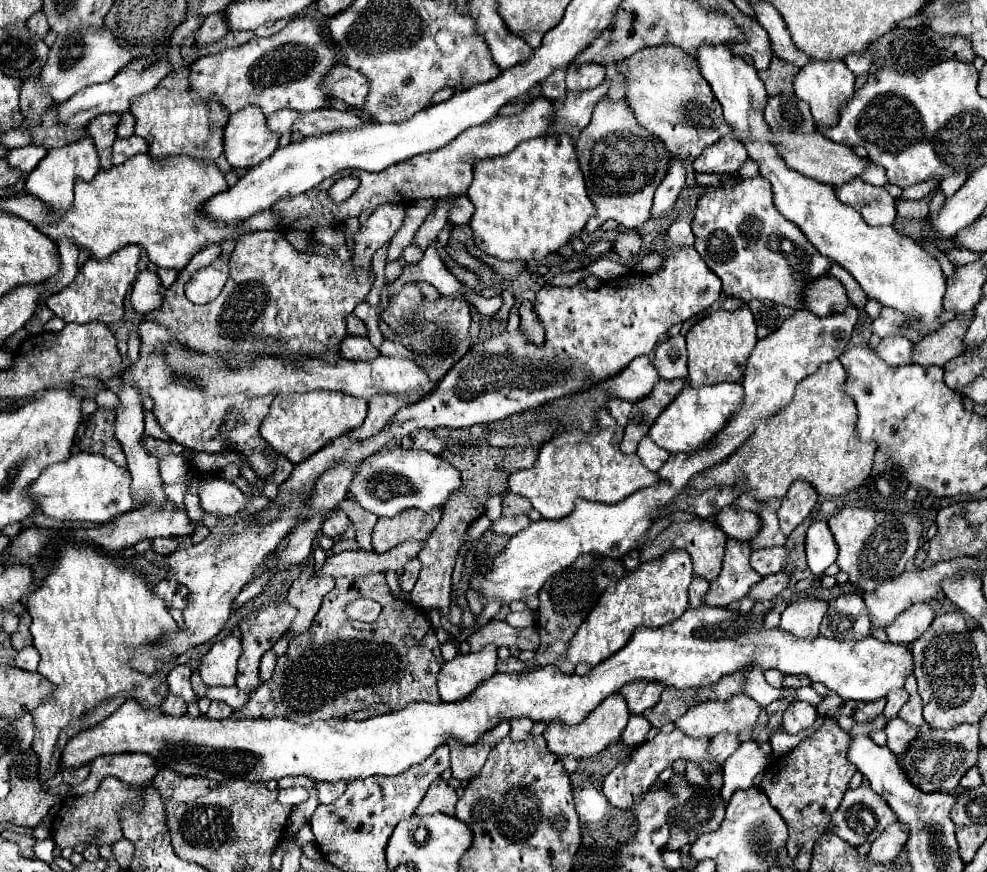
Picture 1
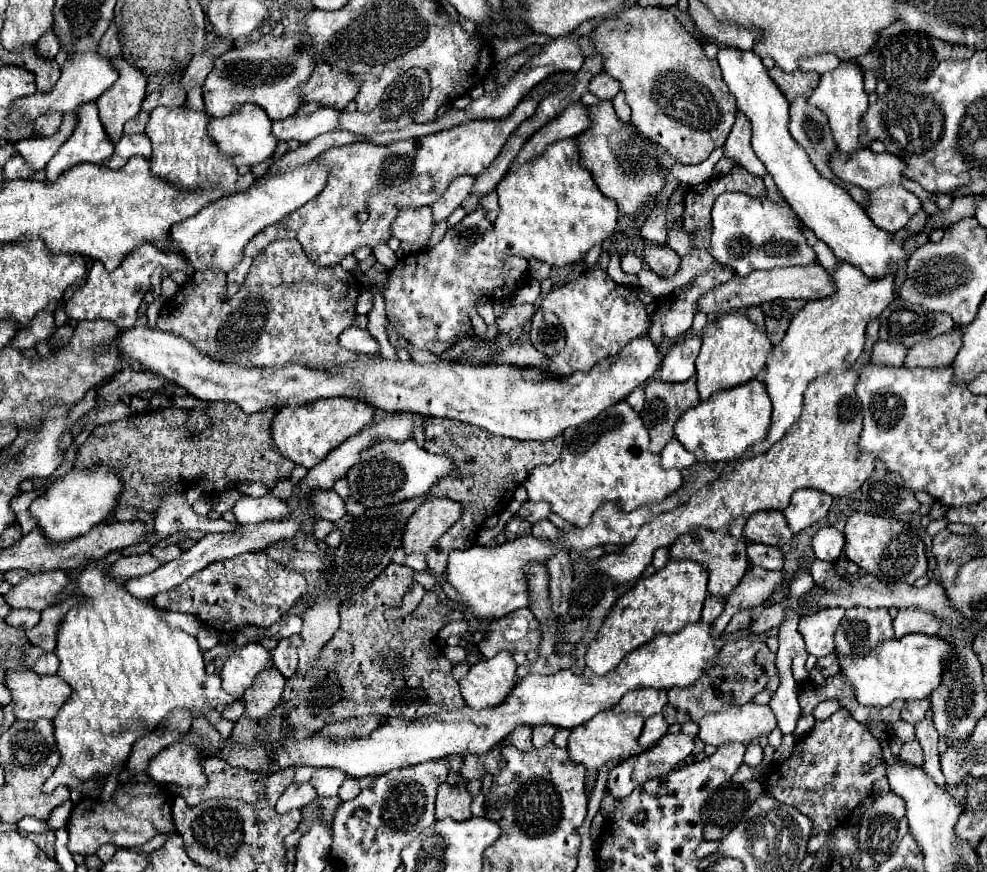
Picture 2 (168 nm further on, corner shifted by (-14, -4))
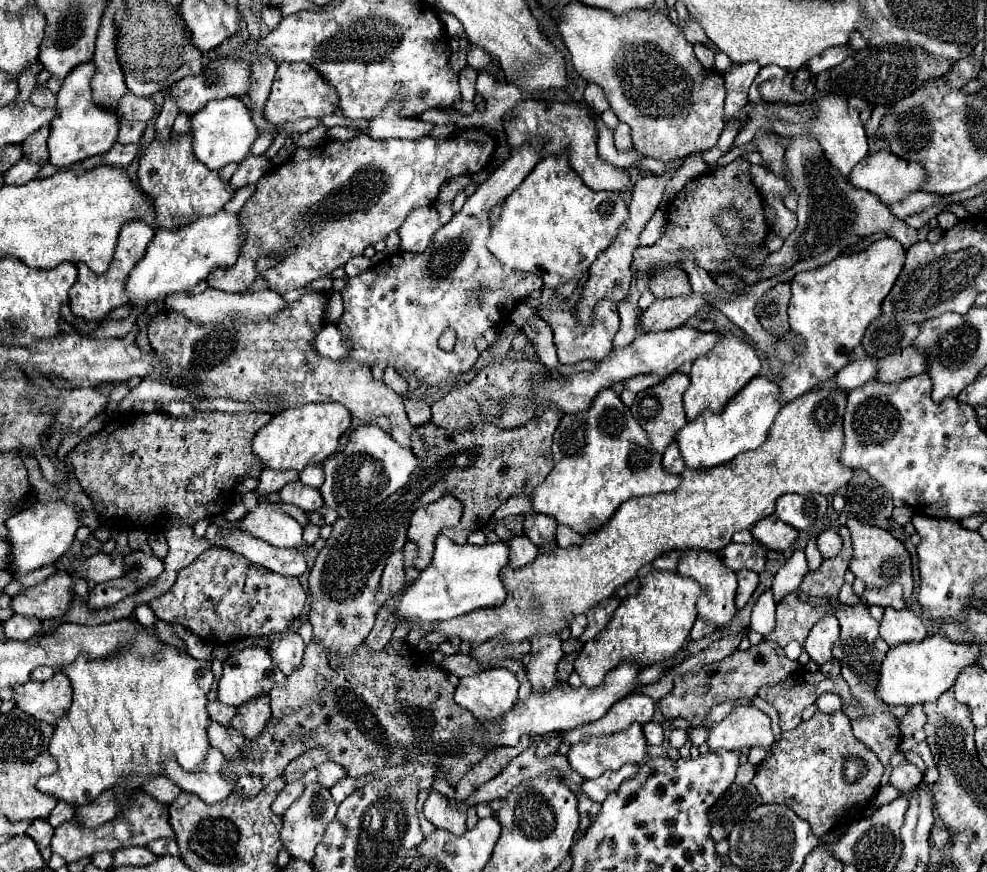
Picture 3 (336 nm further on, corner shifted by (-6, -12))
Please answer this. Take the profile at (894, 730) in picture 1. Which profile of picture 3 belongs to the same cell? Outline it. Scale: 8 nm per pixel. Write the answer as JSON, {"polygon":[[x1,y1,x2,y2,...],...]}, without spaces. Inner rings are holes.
{"polygon":[[904,762,892,770,890,784,902,792,902,796,910,796,922,782,922,772,912,764]]}

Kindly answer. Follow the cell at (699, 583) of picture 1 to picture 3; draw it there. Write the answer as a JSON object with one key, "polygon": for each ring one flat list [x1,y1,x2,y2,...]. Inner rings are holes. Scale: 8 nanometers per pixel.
{"polygon":[[696,618,694,628,692,628,692,632,690,632,690,638,692,638,692,640,700,640,700,638,704,638,704,636,706,636,706,632,708,632,708,630,714,630,714,626,712,626,710,622,706,622,706,620]]}

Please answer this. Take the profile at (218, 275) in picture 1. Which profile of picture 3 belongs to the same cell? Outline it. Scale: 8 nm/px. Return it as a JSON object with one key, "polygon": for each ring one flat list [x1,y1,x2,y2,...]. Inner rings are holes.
{"polygon":[[462,130,446,140,438,140,434,136,418,140,374,140,360,132,352,142,326,140,316,148,296,148,286,164,270,170,258,180,252,200,248,200,238,212,244,242,236,264,230,268,216,268,206,282,210,288,244,292,256,278,260,278,256,272,256,262,260,258,274,260,272,290,276,292,296,290,316,278,330,276,334,268,344,266,354,256,360,256,366,246,372,246,378,240,384,240,392,230,398,230,414,208,434,204,444,182,462,174,476,174,486,168,494,148,494,138,484,130]]}

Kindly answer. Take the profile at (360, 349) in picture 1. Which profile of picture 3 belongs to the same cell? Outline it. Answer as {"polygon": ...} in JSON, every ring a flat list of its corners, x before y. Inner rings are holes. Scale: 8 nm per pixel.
{"polygon":[[324,324,320,332,316,332,312,340,312,348,330,360,342,360,348,356,348,344,344,344,344,338,340,336,340,330,334,324]]}

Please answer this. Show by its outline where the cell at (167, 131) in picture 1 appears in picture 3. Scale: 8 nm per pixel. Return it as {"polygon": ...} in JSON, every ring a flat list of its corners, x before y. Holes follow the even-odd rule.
{"polygon":[[182,134,178,140,168,140,166,144,152,140,140,156,138,182,154,204,156,226,168,230,176,230,192,224,192,220,216,214,234,194,230,184,222,180,218,172,210,170,194,156,192,134]]}

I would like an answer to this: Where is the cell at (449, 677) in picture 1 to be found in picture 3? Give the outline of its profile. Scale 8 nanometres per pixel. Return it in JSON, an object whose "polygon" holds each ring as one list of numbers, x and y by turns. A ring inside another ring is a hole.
{"polygon":[[488,668,474,676,460,678,454,692,456,704,470,710,480,722,500,720,514,708,516,696,518,680,506,668]]}

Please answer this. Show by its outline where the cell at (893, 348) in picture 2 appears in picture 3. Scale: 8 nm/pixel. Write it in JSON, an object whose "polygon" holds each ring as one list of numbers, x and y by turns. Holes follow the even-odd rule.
{"polygon":[[864,356,860,360,852,360,834,376,834,382,840,390,850,392,850,390,866,384,868,380,876,378,876,364,878,364,878,358,874,358,874,356]]}

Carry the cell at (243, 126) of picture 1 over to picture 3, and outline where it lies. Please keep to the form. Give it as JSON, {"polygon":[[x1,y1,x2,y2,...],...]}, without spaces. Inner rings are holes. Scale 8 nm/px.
{"polygon":[[226,98,226,100,212,100,202,106,196,114,190,116,190,130,194,138,194,154,200,162,204,162,212,170,220,170,230,162,242,162,252,142,256,140,258,132,250,118,250,110,242,104,240,98]]}

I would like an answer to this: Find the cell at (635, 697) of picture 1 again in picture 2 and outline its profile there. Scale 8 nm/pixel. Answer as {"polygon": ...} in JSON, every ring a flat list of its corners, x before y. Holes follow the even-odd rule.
{"polygon":[[636,688,624,694,624,698,614,706,616,712,636,712,644,718,650,718,668,704,666,690,652,690,652,688]]}

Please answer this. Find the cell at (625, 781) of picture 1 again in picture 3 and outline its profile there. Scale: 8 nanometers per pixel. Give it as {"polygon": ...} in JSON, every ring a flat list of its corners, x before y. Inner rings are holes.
{"polygon":[[624,764,624,768,614,770,614,772,604,772,604,776,594,778,594,780,584,780,580,790,582,794,586,794,588,798,596,800,596,802,604,802,604,798,614,792,624,780,628,780,630,776,636,774,636,766,632,764]]}

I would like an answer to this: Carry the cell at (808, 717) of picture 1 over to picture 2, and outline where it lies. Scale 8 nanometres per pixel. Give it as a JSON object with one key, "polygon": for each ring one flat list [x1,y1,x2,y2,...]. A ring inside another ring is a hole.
{"polygon":[[826,700,826,702,820,702,820,704,814,708,812,716,814,716,814,720,828,720,838,708,840,708,840,704,836,704,836,702,832,702,832,700]]}

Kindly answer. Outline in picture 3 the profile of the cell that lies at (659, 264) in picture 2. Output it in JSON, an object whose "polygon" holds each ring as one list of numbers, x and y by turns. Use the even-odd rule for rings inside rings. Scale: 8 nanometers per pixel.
{"polygon":[[664,268,654,272,650,278,650,290,658,300,672,296,688,296,692,292,690,280,680,268]]}

